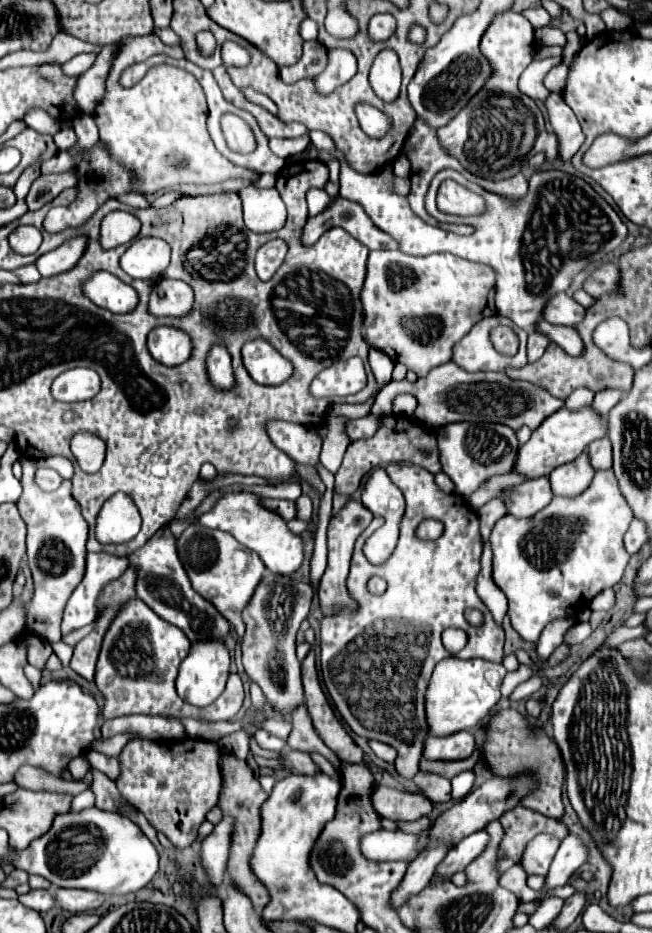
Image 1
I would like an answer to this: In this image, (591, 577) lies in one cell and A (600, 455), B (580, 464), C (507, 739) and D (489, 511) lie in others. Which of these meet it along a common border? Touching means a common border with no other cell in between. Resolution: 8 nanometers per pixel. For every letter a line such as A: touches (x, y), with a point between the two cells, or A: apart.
A: touches (603, 469)
B: touches (579, 493)
C: apart
D: touches (493, 525)

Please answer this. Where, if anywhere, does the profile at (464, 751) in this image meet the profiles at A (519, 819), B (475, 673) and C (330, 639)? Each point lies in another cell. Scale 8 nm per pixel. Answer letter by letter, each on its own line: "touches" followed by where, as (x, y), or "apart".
A: apart
B: touches (450, 734)
C: touches (423, 745)

